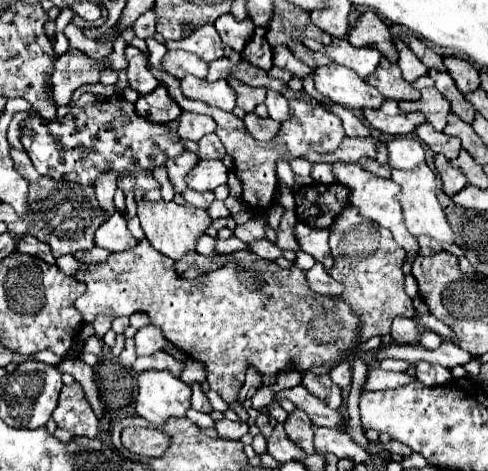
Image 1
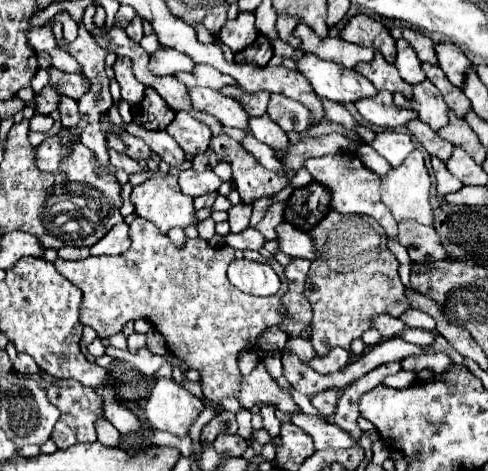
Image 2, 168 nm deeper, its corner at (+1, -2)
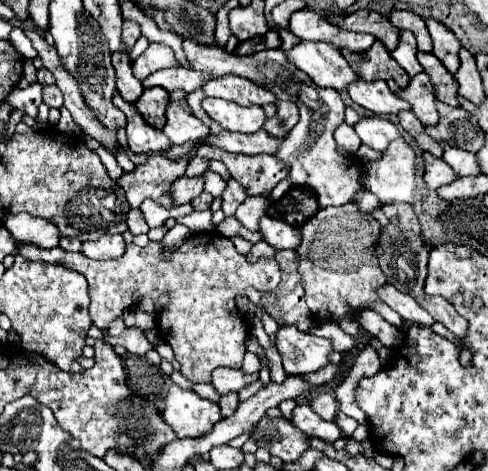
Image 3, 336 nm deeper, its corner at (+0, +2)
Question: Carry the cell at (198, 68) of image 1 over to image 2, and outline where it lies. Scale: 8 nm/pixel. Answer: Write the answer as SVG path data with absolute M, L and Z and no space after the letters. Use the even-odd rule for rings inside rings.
M156 50L150 56L150 70L156 76L166 76L166 74L178 74L178 72L192 72L194 62L190 56L182 56L182 52L174 50Z

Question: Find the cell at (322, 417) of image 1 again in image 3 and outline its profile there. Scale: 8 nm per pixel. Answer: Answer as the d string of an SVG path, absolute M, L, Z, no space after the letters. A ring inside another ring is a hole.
M215 368L211 384L219 394L227 392L239 392L245 384L255 382L259 374L247 374L245 370L233 370L233 368Z

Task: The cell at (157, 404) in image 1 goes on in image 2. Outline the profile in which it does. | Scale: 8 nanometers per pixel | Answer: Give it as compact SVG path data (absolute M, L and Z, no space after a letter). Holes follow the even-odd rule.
M156 378L152 394L146 400L144 418L152 430L184 436L202 410L202 400L182 388L176 380Z

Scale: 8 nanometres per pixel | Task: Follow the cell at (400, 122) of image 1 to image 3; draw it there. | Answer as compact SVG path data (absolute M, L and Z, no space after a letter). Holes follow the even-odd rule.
M357 80L355 84L351 84L351 88L347 88L347 94L353 102L371 110L377 116L399 114L401 110L411 110L411 106L403 98L395 96L383 80L375 80L375 82Z

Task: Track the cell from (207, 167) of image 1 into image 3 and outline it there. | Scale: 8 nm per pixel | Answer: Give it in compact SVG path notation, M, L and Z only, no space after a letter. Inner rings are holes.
M181 176L179 180L175 180L175 184L171 186L171 200L175 200L175 206L181 204L189 204L193 198L197 198L203 192L203 176L195 176L195 178L187 178Z

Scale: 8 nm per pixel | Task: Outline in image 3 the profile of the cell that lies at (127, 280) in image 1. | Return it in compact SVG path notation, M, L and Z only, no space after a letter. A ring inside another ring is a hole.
M191 234L173 252L169 262L163 258L159 242L149 242L145 248L129 244L123 256L107 262L91 260L81 252L67 252L59 246L45 250L35 244L17 244L19 254L27 260L61 264L87 278L91 296L89 314L93 324L101 330L105 330L113 318L121 316L123 310L135 306L143 296L157 300L161 294L169 294L171 304L159 314L159 330L163 340L167 340L175 350L175 356L181 364L181 374L191 382L211 382L211 372L219 366L241 368L243 356L247 352L247 324L235 306L235 298L241 296L247 286L267 292L277 288L275 284L281 280L275 258L249 262L247 256L235 250L229 238L217 234Z

